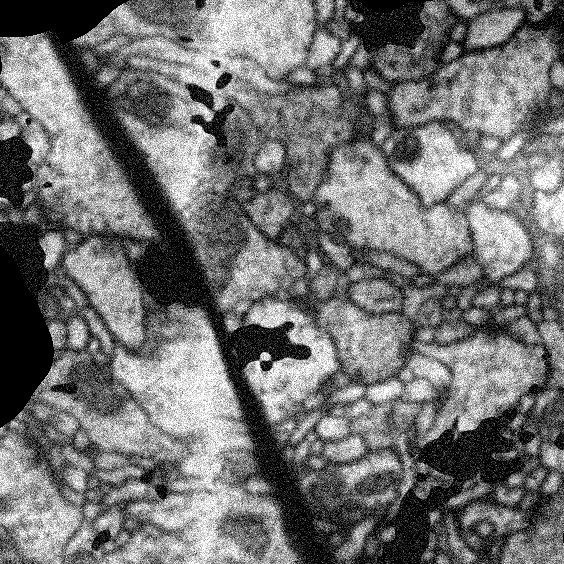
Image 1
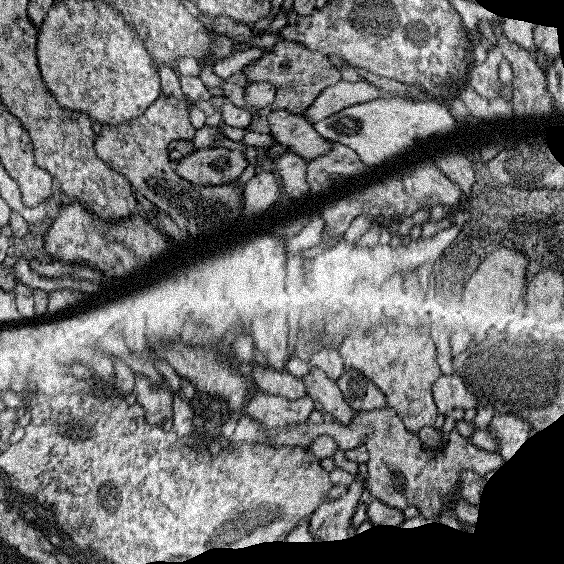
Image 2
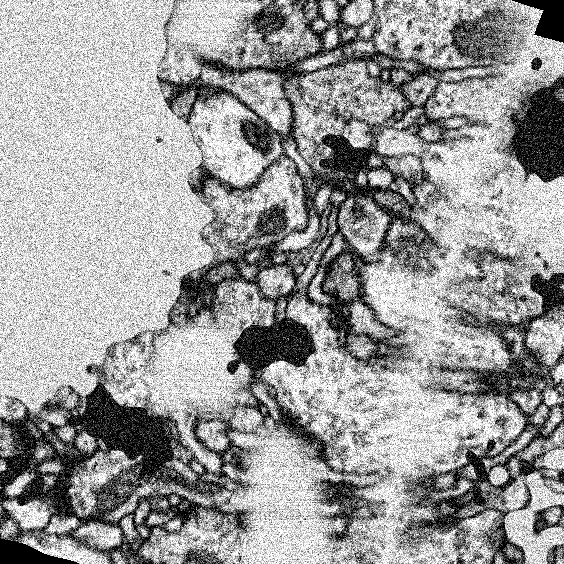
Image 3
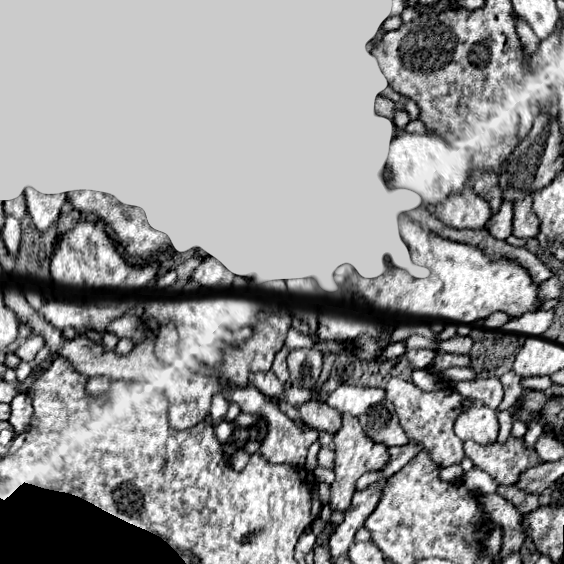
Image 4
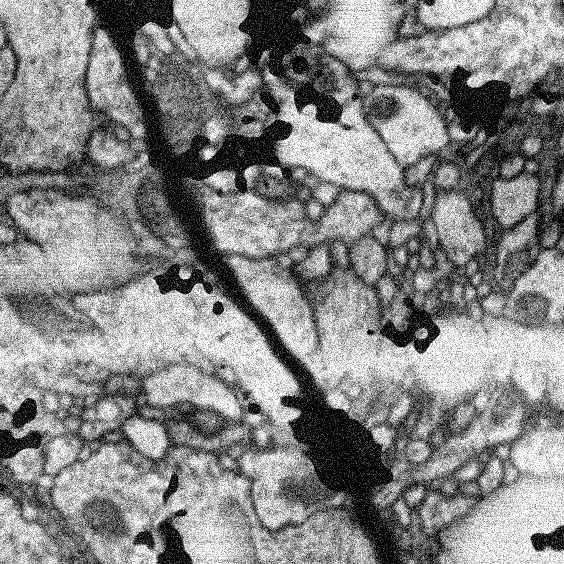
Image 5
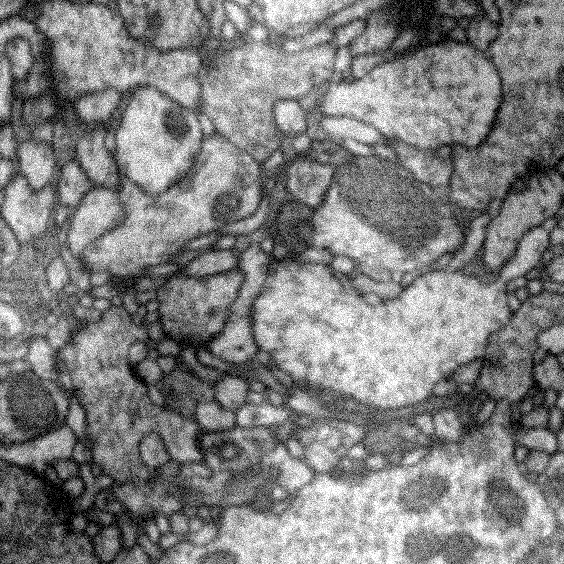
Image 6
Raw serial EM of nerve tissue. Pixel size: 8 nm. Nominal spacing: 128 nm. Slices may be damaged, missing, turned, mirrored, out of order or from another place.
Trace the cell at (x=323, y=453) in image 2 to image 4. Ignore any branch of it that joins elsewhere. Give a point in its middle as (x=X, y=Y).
(x=325, y=458)

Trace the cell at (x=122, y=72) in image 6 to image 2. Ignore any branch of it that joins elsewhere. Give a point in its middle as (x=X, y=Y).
(x=346, y=94)

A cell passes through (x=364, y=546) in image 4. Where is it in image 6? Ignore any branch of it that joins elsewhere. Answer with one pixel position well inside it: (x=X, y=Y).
(x=129, y=563)

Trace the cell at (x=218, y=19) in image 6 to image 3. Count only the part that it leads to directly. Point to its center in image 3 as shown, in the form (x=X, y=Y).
(x=328, y=10)

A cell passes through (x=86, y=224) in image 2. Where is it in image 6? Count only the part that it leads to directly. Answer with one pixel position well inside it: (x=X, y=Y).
(x=378, y=215)

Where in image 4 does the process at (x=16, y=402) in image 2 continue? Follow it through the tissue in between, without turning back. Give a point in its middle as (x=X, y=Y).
(x=1, y=412)

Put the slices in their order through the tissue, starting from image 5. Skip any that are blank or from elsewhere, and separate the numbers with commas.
5, 1, 6, 3, 2, 4

